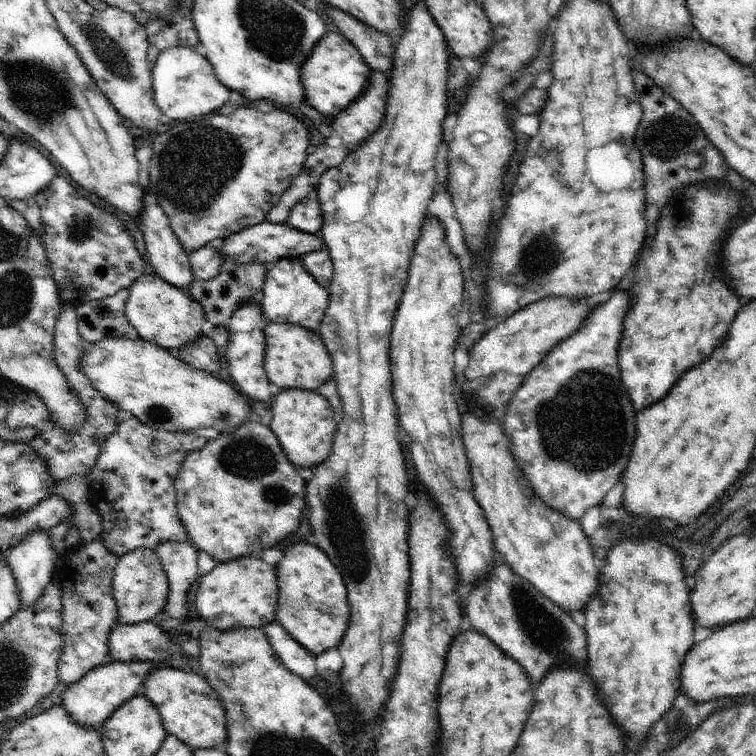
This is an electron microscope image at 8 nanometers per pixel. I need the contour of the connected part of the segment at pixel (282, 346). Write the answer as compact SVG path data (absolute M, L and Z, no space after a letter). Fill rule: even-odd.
M267 322L264 328L264 370L271 383L282 389L300 389L318 392L318 388L332 376L332 360L318 333L293 324Z

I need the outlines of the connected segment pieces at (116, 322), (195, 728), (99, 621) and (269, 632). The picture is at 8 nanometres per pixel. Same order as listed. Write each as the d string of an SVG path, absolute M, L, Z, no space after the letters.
M124 288L106 298L90 300L75 307L78 330L85 342L102 342L106 338L140 338L126 318L128 296L130 288Z
M159 666L150 672L136 695L146 696L161 714L164 728L174 736L178 736L184 744L194 750L220 749L228 742L228 726L226 726L226 708L218 698L218 692L208 684L204 676L190 671Z
M102 536L74 550L68 550L60 556L62 562L62 634L64 650L58 662L58 680L64 686L76 684L88 672L102 665L108 656L108 636L110 630L119 624L118 606L113 595L114 571L118 556L108 552L102 544Z
M274 621L263 626L262 630L266 633L268 642L288 672L293 672L304 680L310 680L312 676L316 676L315 656L312 656L297 640L294 640L282 628L282 624Z

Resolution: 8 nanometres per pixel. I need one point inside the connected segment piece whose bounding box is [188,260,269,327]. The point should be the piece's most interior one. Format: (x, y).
(235, 284)

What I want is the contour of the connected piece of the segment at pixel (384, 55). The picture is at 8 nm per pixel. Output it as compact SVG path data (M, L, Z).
M325 4L324 12L332 19L338 32L360 52L360 56L371 70L386 74L389 79L395 55L394 48L391 46L392 38L380 34L374 28L368 28L366 24L354 20L349 14L331 5Z

